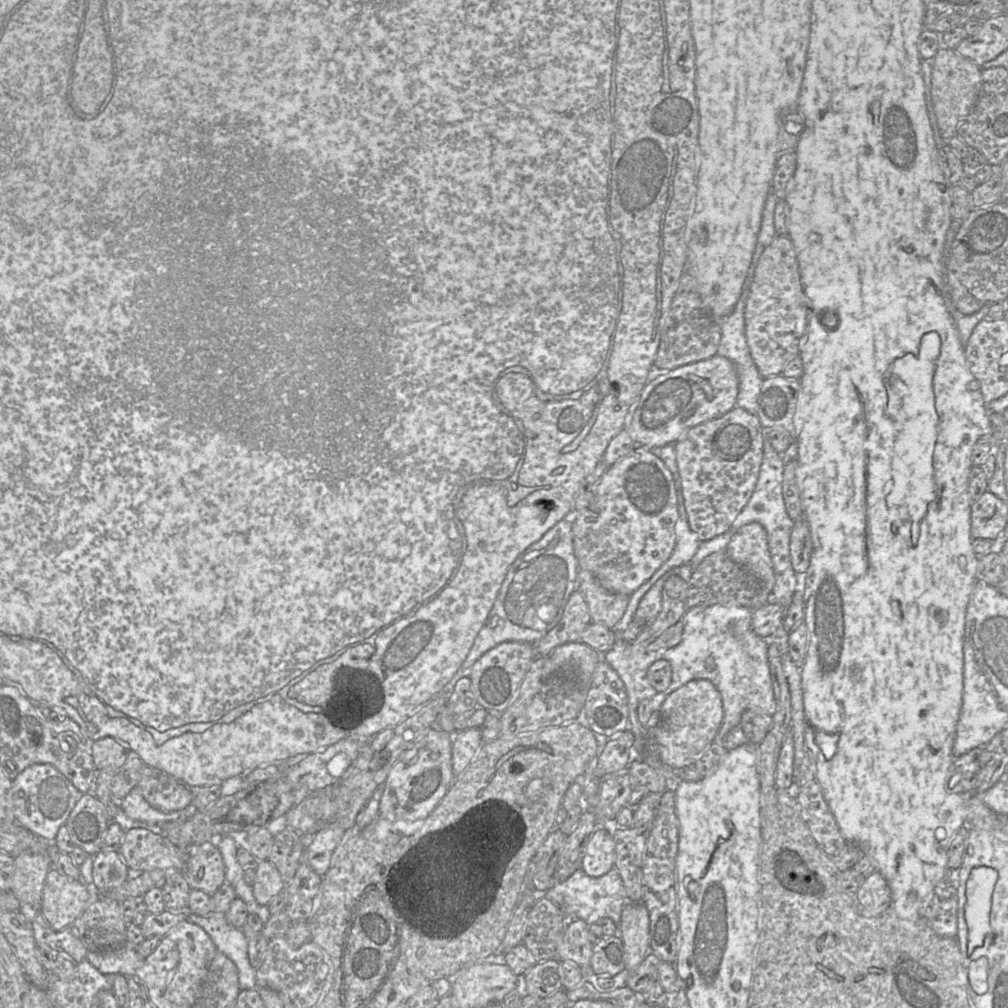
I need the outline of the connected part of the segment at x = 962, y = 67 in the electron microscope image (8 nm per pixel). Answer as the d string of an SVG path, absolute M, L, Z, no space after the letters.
M940 47L931 60L931 97L941 136L950 140L957 135L960 123L970 114L978 100L982 85L982 70L973 61L958 54L955 49Z

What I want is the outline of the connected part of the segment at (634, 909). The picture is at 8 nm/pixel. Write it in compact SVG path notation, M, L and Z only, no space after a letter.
M628 902L621 913L621 922L617 931L617 937L622 940L625 952L625 971L636 969L650 952L649 936L649 912L642 902Z

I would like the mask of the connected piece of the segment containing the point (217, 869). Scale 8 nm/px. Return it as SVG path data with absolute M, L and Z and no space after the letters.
M216 840L191 845L187 850L185 878L191 890L214 894L225 883L225 866L222 855L216 847Z

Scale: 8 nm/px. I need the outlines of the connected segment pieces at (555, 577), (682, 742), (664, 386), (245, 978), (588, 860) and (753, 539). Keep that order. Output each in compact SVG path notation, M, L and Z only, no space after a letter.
M571 518L550 528L537 542L523 551L511 564L493 607L458 671L448 684L449 694L462 677L469 677L473 664L488 650L507 641L537 644L560 620L570 594L578 587L578 562L574 554Z
M694 679L670 693L646 727L659 759L673 769L684 769L694 766L714 742L723 716L722 697L716 686L706 679Z
M718 354L651 376L624 427L637 447L650 450L675 444L686 431L736 407L739 381L734 364Z
M211 912L205 916L190 914L187 919L203 928L218 951L228 956L238 969L240 990L256 989L256 970L248 957L248 941L241 928L232 926L225 913Z
M600 825L592 834L583 856L581 869L591 877L600 877L614 868L615 842L612 827Z
M751 522L734 532L726 554L736 563L748 568L771 593L775 584L775 572L765 528L758 522Z

